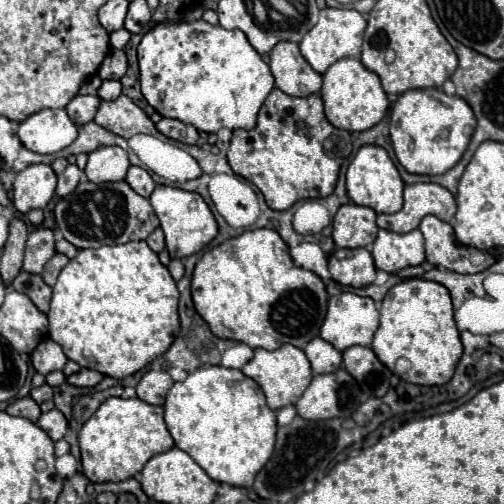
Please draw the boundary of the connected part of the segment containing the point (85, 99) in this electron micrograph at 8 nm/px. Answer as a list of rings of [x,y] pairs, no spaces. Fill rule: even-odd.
[[[75,96],[69,104],[67,104],[67,114],[69,118],[81,126],[81,124],[87,124],[93,120],[93,116],[97,114],[97,108],[99,108],[101,100],[97,96]]]

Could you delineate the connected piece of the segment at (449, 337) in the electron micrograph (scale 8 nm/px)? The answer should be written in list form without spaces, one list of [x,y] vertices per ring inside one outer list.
[[[409,278],[399,282],[387,292],[379,312],[381,312],[381,322],[371,344],[377,358],[391,372],[396,372],[399,378],[411,384],[421,384],[421,386],[447,384],[463,354],[459,330],[453,320],[449,290],[439,282]]]

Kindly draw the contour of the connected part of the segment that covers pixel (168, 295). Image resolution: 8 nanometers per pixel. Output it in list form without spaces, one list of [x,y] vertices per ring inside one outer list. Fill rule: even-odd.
[[[147,242],[79,250],[61,270],[47,312],[48,337],[81,368],[125,378],[161,356],[179,328],[179,290]]]

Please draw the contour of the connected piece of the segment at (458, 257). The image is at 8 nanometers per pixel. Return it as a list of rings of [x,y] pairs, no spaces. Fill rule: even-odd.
[[[425,216],[421,220],[419,230],[425,236],[427,262],[433,264],[435,268],[445,268],[445,270],[451,270],[457,274],[477,274],[494,263],[493,256],[488,252],[483,263],[475,261],[478,254],[484,253],[484,251],[461,244],[455,238],[453,228],[435,216]]]

